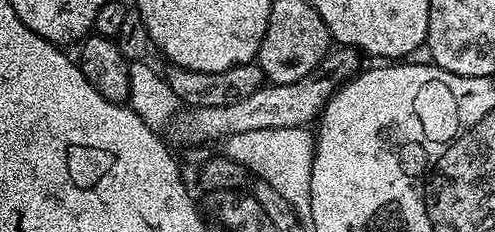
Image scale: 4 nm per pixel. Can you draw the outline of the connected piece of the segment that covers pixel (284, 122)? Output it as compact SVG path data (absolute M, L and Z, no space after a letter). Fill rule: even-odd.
M350 46L332 49L323 62L309 76L293 80L293 84L277 86L264 84L249 100L237 104L225 104L225 108L201 108L192 106L175 115L173 129L183 142L215 142L226 140L239 132L253 129L297 129L310 127L323 113L325 104L335 95L340 86L355 77L361 69L360 51ZM311 122L311 123L310 123Z

